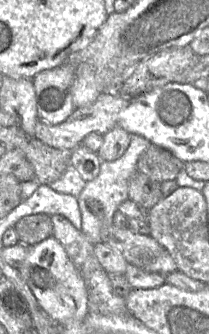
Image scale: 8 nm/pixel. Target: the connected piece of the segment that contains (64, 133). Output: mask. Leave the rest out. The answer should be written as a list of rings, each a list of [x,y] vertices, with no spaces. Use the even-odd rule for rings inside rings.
[[[104,92],[90,105],[76,108],[73,113],[60,124],[48,125],[39,121],[35,127],[34,137],[50,147],[61,149],[69,153],[81,145],[83,139],[88,134],[95,132],[104,135],[117,127],[119,113],[128,106],[131,98],[134,97],[125,97],[118,93]]]

